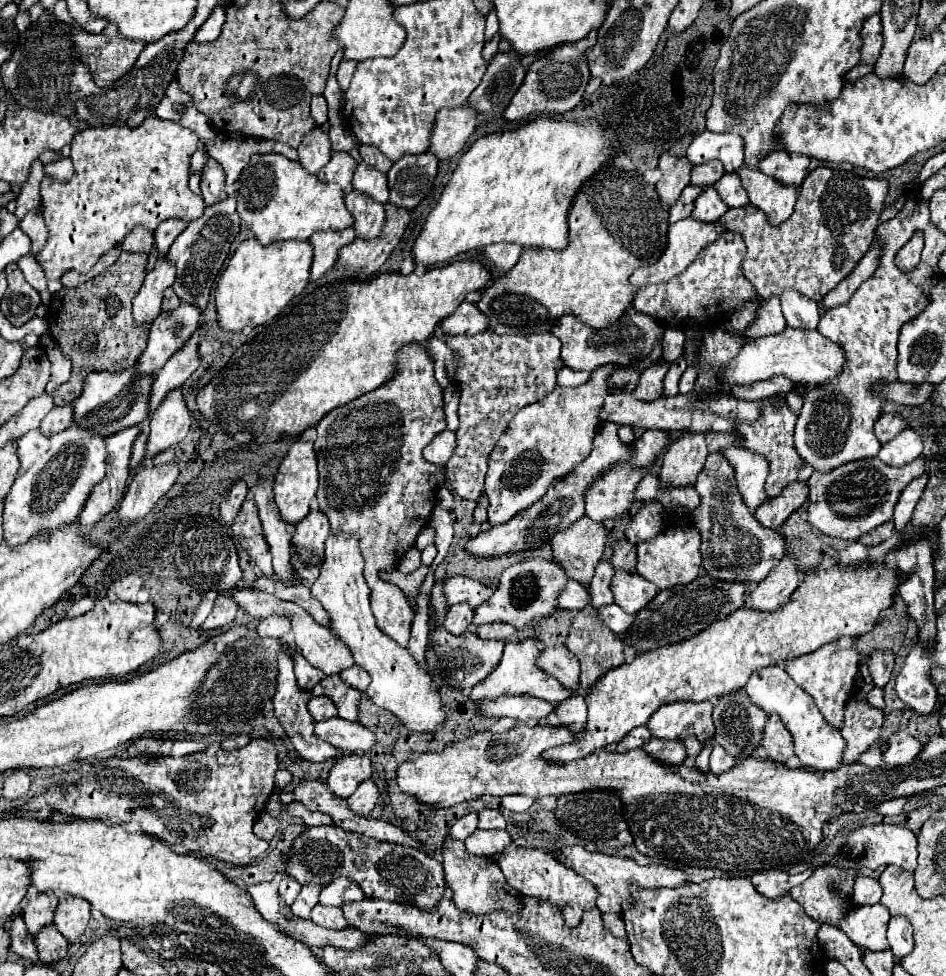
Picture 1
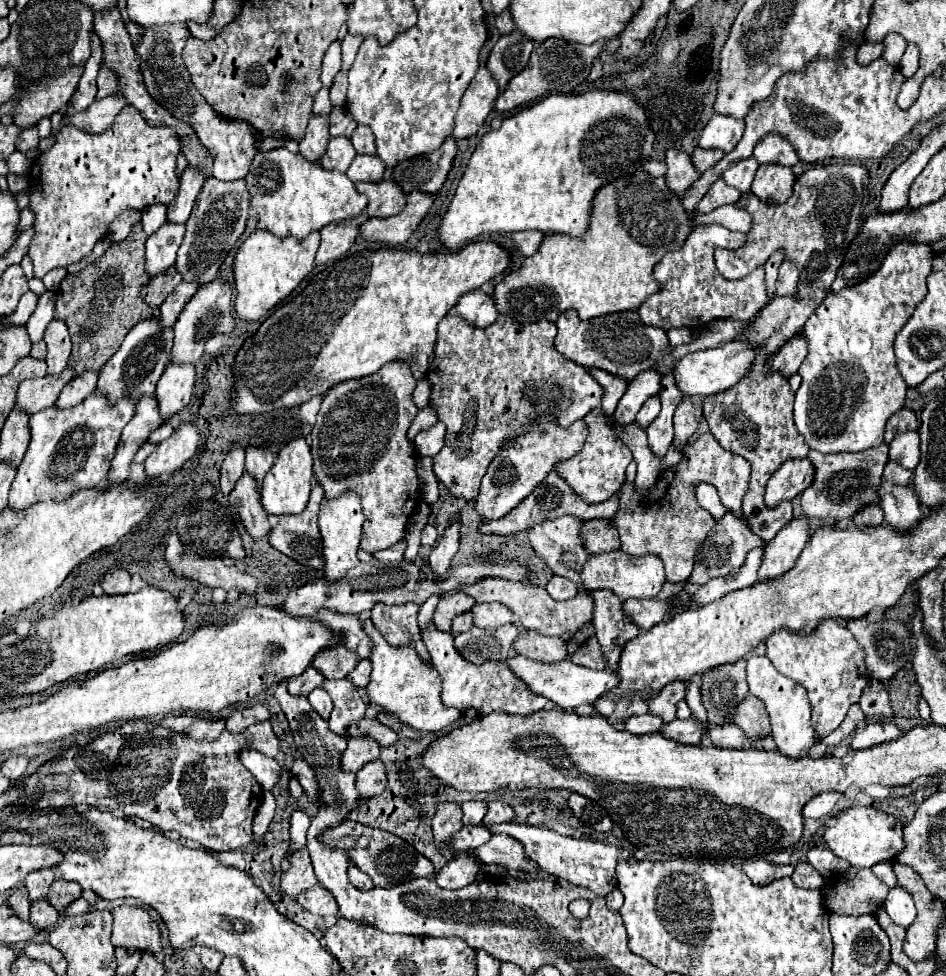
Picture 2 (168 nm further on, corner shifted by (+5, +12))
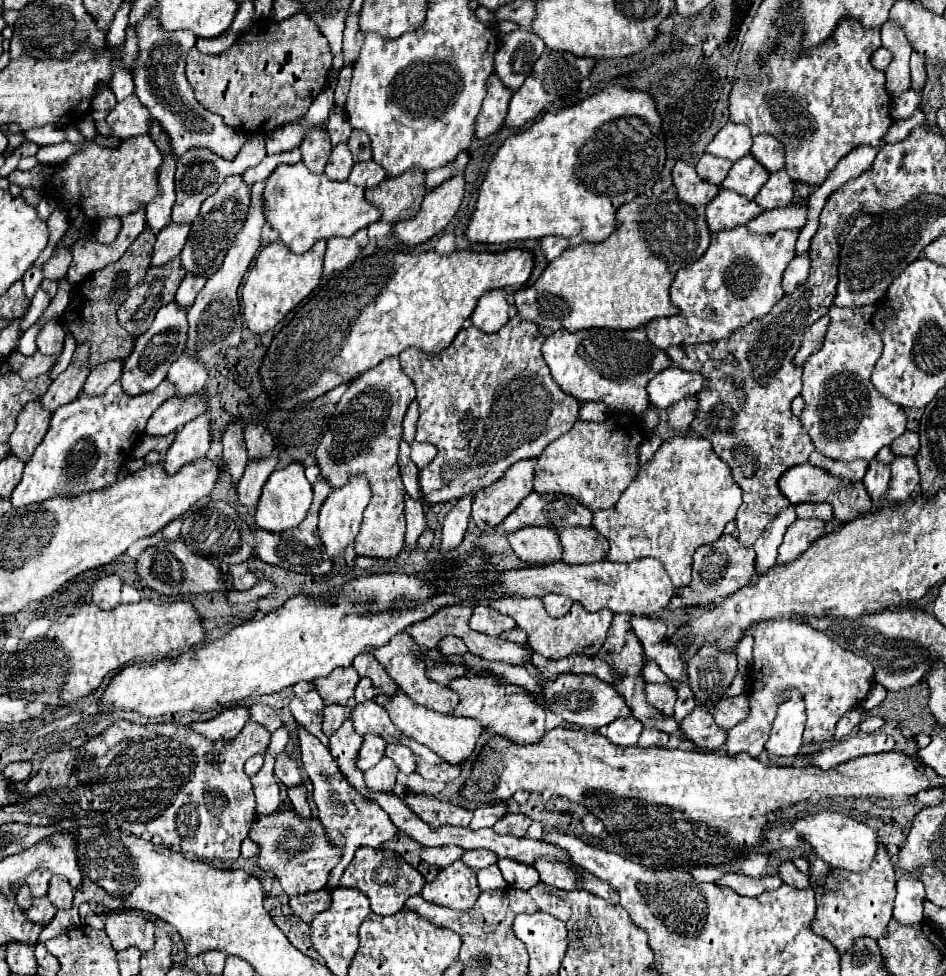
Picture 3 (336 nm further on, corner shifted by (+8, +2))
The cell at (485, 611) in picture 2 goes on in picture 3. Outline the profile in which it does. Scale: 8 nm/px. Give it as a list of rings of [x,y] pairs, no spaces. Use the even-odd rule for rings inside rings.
[[[477,604],[473,608],[473,614],[469,618],[469,626],[477,632],[483,632],[487,636],[499,636],[503,632],[509,632],[515,628],[515,622],[511,616],[505,616],[497,610],[493,610],[491,606],[485,604]]]

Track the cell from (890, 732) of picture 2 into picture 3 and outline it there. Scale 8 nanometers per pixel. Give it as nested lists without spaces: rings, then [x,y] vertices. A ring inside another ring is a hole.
[[[863,734],[863,736],[851,736],[851,738],[837,742],[825,750],[819,750],[813,756],[805,758],[805,762],[809,766],[829,770],[837,764],[843,764],[843,762],[859,758],[859,756],[893,752],[893,750],[895,750],[895,740],[891,736],[887,736],[887,734]]]

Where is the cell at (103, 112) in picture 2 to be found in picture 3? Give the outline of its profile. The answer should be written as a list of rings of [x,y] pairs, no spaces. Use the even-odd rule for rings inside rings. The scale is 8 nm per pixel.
[[[135,94],[119,102],[107,116],[107,124],[113,128],[115,138],[133,138],[139,134],[149,134],[151,112],[139,102]]]

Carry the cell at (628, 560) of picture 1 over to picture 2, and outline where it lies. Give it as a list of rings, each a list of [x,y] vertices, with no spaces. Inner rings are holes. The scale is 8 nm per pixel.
[[[586,520],[582,526],[582,540],[592,554],[620,548],[620,534],[614,520]]]

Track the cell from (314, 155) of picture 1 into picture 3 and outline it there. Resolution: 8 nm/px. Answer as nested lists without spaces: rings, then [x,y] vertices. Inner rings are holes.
[[[311,128],[301,142],[303,162],[311,172],[321,174],[331,154],[331,140],[325,128]]]

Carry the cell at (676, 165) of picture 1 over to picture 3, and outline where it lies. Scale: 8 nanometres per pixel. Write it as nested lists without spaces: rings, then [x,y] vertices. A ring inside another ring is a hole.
[[[681,160],[673,168],[673,184],[677,186],[679,198],[693,206],[707,206],[721,190],[719,186],[709,184],[703,178],[699,178],[695,168]]]

